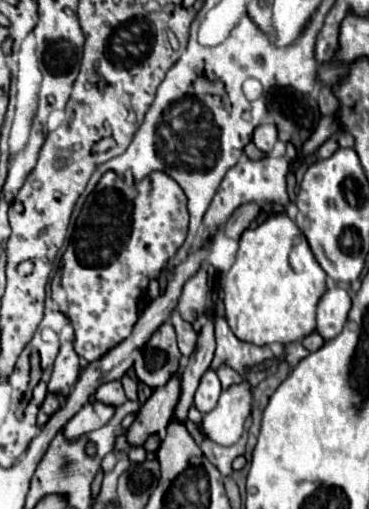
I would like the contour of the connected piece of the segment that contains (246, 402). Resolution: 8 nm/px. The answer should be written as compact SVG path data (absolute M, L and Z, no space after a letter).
M248 380L226 388L218 406L204 414L202 426L210 440L222 446L236 444L244 432L244 422L252 412L252 386Z

